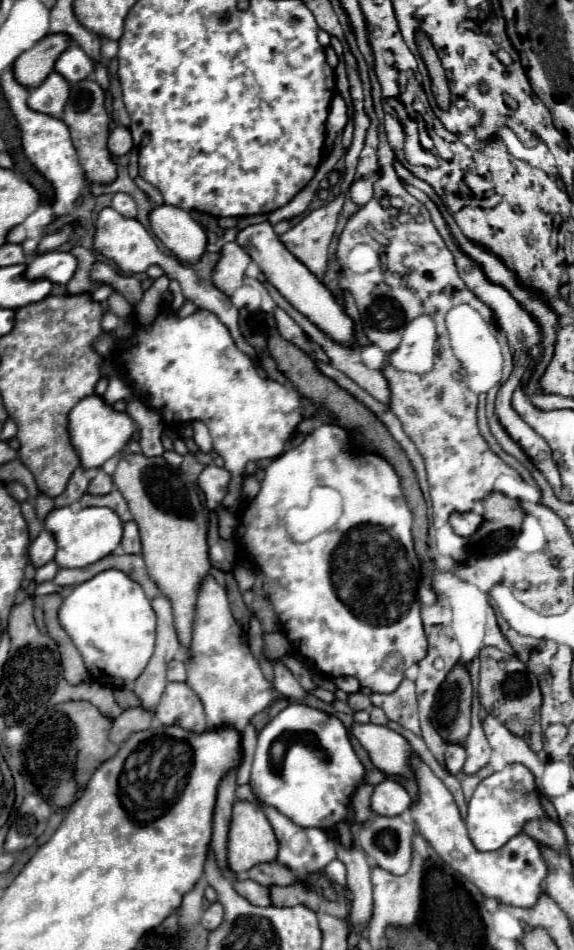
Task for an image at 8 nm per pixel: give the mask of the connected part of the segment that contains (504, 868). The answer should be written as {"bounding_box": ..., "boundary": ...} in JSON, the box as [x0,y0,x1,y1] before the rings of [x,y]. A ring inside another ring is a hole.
{"bounding_box":[408,752,548,908],"boundary":[[[410,752],[408,766],[414,772],[414,780],[418,784],[418,798],[410,806],[410,816],[418,826],[420,834],[438,852],[438,856],[456,872],[466,876],[472,884],[476,884],[484,896],[492,896],[498,902],[522,906],[522,908],[534,904],[534,900],[538,900],[538,896],[544,892],[544,878],[548,872],[538,844],[522,832],[510,838],[502,848],[494,852],[478,852],[470,842],[466,824],[460,818],[454,798],[448,792],[448,788],[442,784],[442,780],[432,774],[432,770],[420,760],[416,752]]]}

